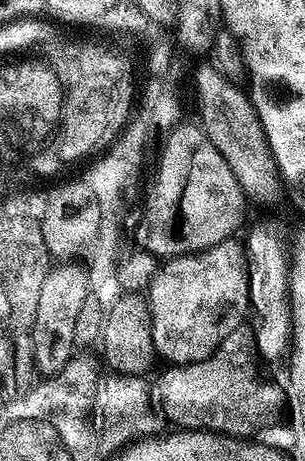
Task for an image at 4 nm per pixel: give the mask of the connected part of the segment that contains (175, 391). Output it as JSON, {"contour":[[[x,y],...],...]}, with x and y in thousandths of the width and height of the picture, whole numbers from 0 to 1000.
{"contour":[[[839,664],[800,690],[800,698],[748,733],[748,742],[728,744],[682,777],[626,790],[557,790],[508,822],[498,833],[511,852],[511,876],[528,900],[561,922],[597,933],[659,933],[666,937],[728,937],[741,946],[820,950],[856,928],[885,928],[911,909],[928,909],[938,885],[938,852],[921,831],[895,833],[885,824],[856,824],[846,818],[846,781],[833,774],[833,755],[872,755],[895,759],[931,735],[931,677],[921,666],[859,668]]]}

